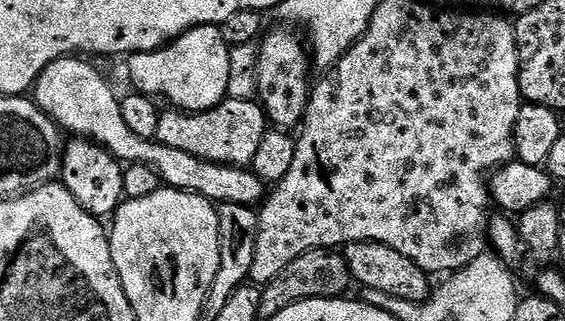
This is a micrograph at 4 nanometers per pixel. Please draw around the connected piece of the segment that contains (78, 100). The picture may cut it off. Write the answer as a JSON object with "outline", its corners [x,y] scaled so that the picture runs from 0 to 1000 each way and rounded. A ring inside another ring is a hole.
{"outline":[[[113,178],[94,190],[69,231],[58,274],[58,318],[90,361],[113,411],[127,408],[127,424],[159,433],[163,445],[184,458],[212,508],[253,508],[269,520],[294,579],[354,607],[382,639],[418,632],[451,645],[464,636],[469,573],[450,533],[363,502],[356,489],[342,489],[342,477],[327,477],[327,464],[306,464],[274,433],[242,427],[242,414],[221,389],[211,315],[212,299],[204,296],[188,240],[147,178]]]}

